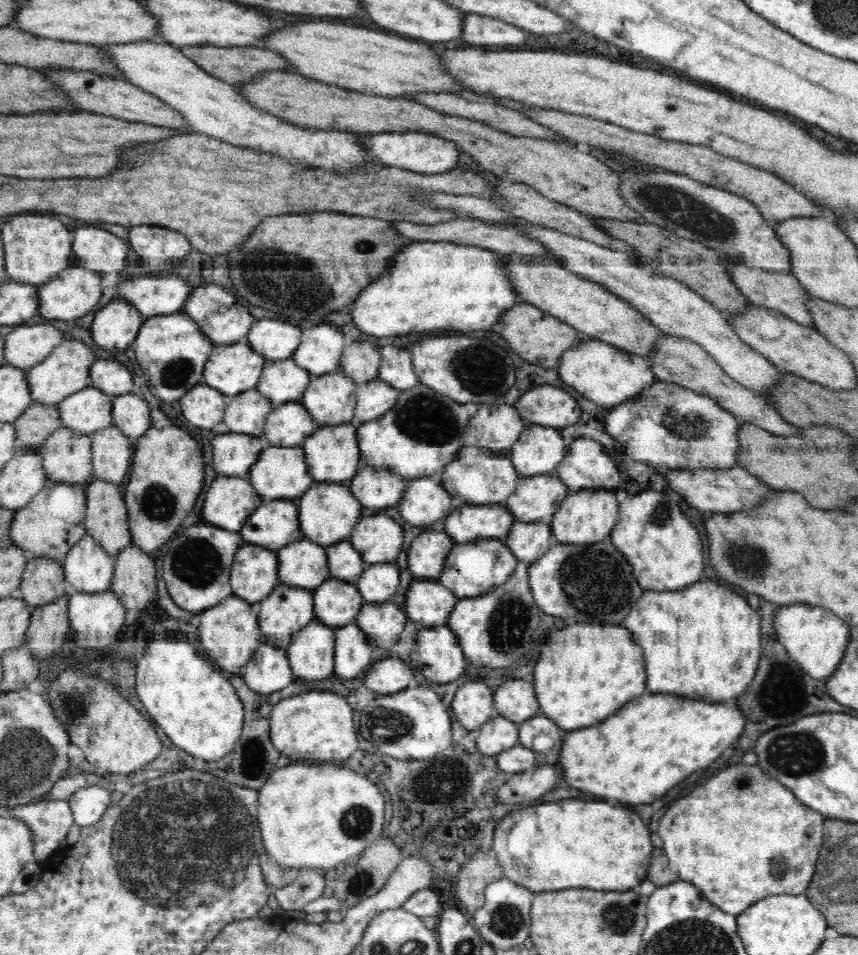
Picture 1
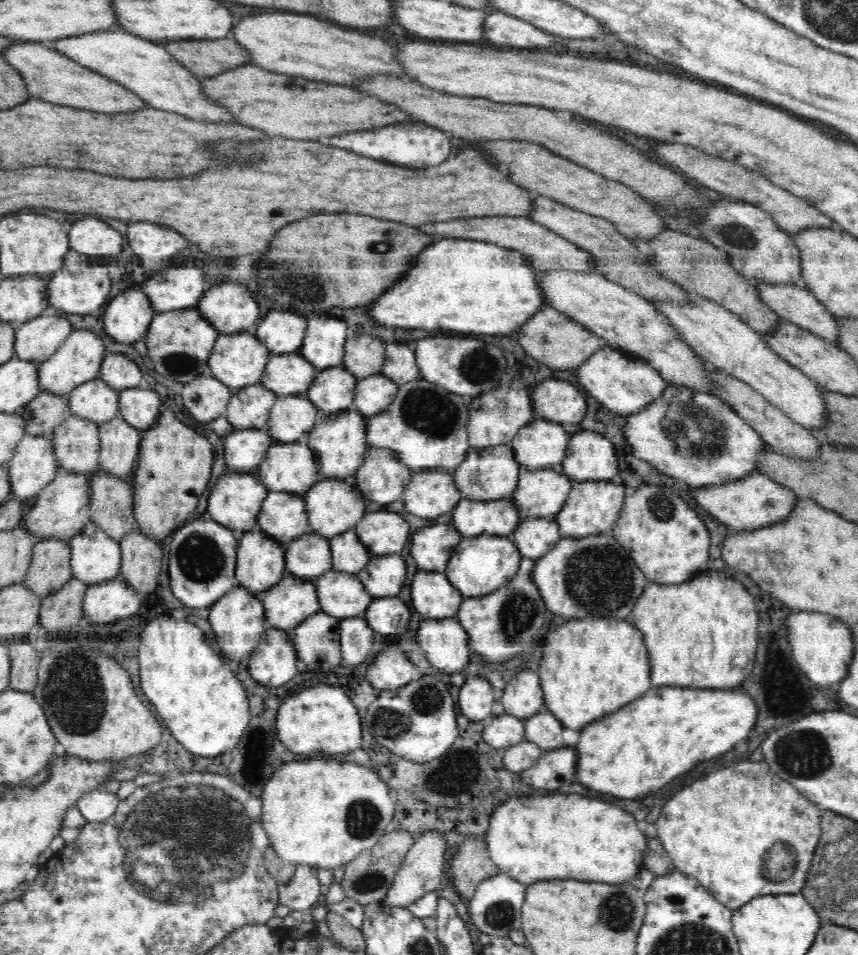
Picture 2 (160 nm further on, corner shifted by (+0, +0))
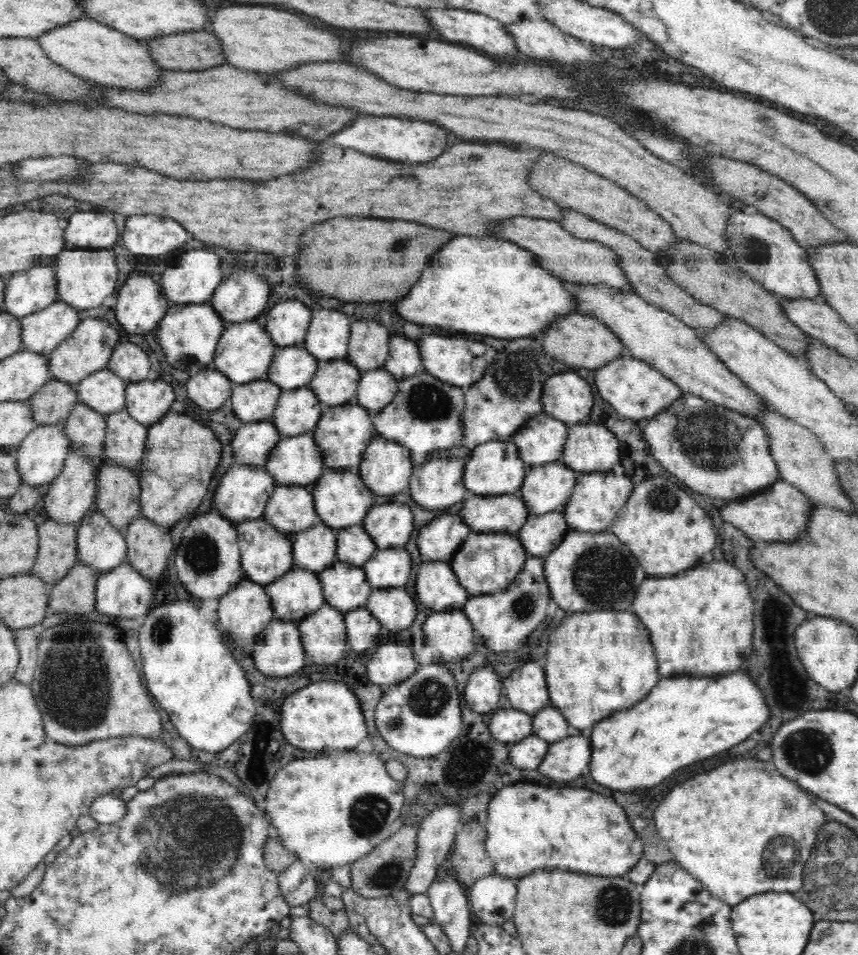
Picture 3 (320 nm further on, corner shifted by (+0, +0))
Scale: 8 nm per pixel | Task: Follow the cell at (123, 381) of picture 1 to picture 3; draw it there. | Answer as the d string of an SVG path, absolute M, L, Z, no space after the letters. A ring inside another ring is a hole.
M128 342L114 350L107 368L127 383L140 382L148 378L152 362L140 346Z

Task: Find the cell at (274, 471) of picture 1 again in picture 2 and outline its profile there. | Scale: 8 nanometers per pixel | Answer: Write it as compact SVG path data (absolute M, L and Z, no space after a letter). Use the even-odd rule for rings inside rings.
M275 442L256 474L269 491L304 494L321 478L308 442Z

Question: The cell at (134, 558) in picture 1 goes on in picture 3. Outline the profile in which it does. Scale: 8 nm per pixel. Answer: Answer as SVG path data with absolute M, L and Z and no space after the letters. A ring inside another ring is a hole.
M138 517L127 526L124 538L128 545L126 562L134 569L138 569L138 572L148 580L160 577L168 566L168 556L175 550L170 528L158 525L144 517Z

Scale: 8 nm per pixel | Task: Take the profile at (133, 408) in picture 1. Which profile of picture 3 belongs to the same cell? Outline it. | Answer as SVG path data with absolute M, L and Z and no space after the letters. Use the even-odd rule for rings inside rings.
M158 378L127 383L125 393L130 416L147 427L162 420L176 400L170 383Z

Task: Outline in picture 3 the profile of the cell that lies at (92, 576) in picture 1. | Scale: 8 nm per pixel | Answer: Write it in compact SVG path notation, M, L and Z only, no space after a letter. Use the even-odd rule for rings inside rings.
M96 509L78 524L76 550L80 564L100 573L112 570L126 560L127 548L124 535Z

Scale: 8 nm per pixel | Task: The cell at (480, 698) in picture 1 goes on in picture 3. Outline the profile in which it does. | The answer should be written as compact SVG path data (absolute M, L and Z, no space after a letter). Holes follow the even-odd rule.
M491 666L476 667L466 683L464 700L480 714L492 714L502 696L503 679Z

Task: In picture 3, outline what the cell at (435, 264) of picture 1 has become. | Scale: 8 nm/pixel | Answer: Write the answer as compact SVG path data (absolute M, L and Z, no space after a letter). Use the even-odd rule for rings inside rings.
M458 236L450 244L446 244L434 256L434 260L430 260L430 266L422 272L418 284L414 284L414 288L410 290L410 294L400 304L394 304L394 306L398 308L398 312L400 312L402 318L406 318L410 322L416 322L416 324L440 326L440 328L448 328L448 330L462 330L462 332L470 332L470 334L488 334L488 336L496 336L496 338L522 338L522 336L530 336L530 334L536 334L536 332L546 330L554 320L558 320L558 318L562 318L570 313L575 313L575 309L577 308L577 300L574 299L570 285L554 277L554 273L540 267L536 260L537 258L534 253L508 240L498 239L494 236Z

